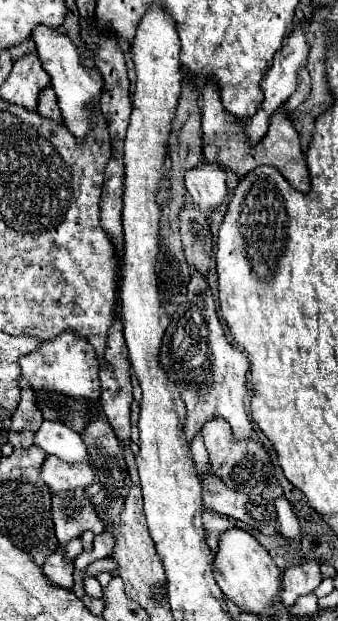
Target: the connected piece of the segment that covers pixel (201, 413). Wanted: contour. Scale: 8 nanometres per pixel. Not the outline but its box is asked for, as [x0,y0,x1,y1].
[159,274,255,444]

